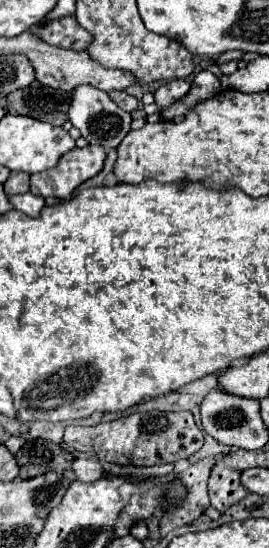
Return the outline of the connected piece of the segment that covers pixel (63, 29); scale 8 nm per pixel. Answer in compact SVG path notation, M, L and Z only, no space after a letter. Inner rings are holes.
M73 16L49 22L43 28L35 28L35 34L45 40L47 44L61 46L61 48L71 48L71 50L85 50L89 42L93 40L87 30L83 30Z

